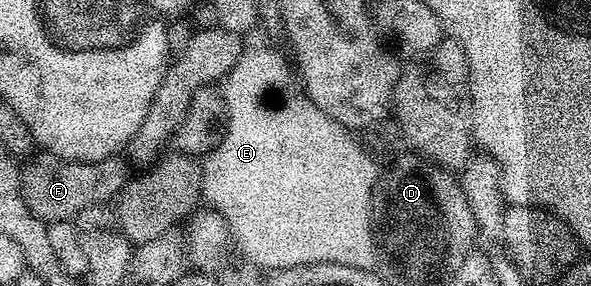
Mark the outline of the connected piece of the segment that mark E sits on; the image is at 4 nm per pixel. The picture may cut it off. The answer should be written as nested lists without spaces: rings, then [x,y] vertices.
[[[246,48],[241,58],[223,78],[225,99],[225,134],[215,148],[207,154],[201,166],[201,196],[227,223],[237,247],[248,261],[254,261],[263,269],[286,269],[296,265],[318,265],[319,263],[339,263],[347,267],[373,269],[377,265],[377,242],[373,240],[373,191],[379,180],[379,165],[369,156],[364,144],[357,141],[350,130],[345,129],[335,119],[331,119],[306,95],[295,76],[294,70],[273,49]]]

